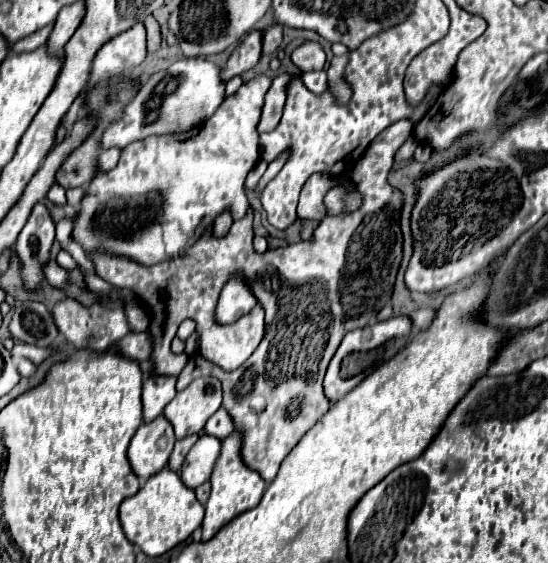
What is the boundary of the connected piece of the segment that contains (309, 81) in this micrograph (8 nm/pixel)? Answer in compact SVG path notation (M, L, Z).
M322 69L322 71L308 71L308 73L302 73L302 75L300 75L300 79L302 79L304 87L306 87L306 89L310 89L312 93L316 93L316 95L324 93L324 91L326 91L326 87L328 87L326 71L324 71L324 69Z

